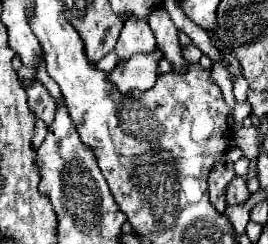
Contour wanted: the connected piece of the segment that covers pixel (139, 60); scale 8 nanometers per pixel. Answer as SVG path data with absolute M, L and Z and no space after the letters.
M158 47L152 53L130 57L128 61L118 63L116 69L108 73L108 79L122 93L128 93L132 89L148 91L148 89L152 89L152 85L156 85L156 77L160 75L158 73L158 63L160 63L162 57L164 55L160 53Z

